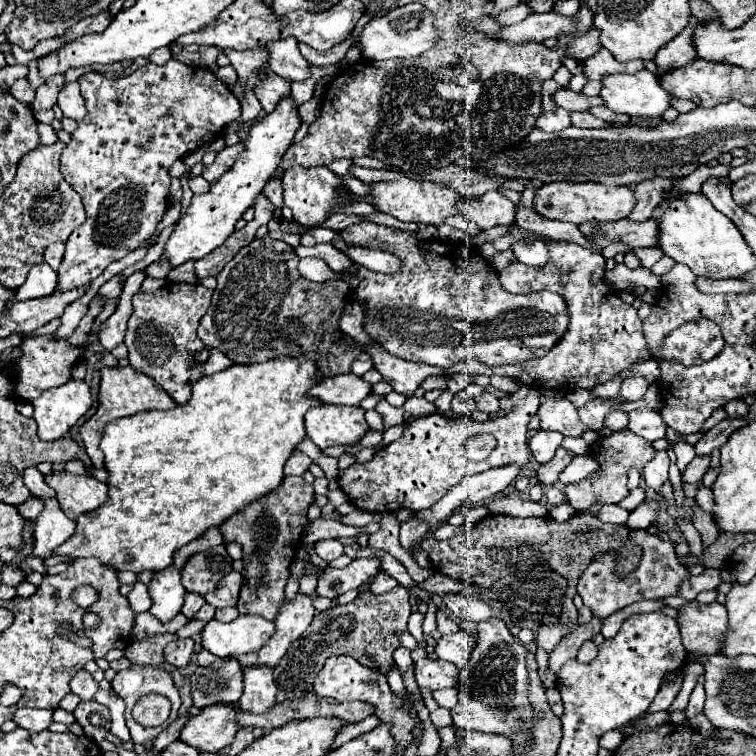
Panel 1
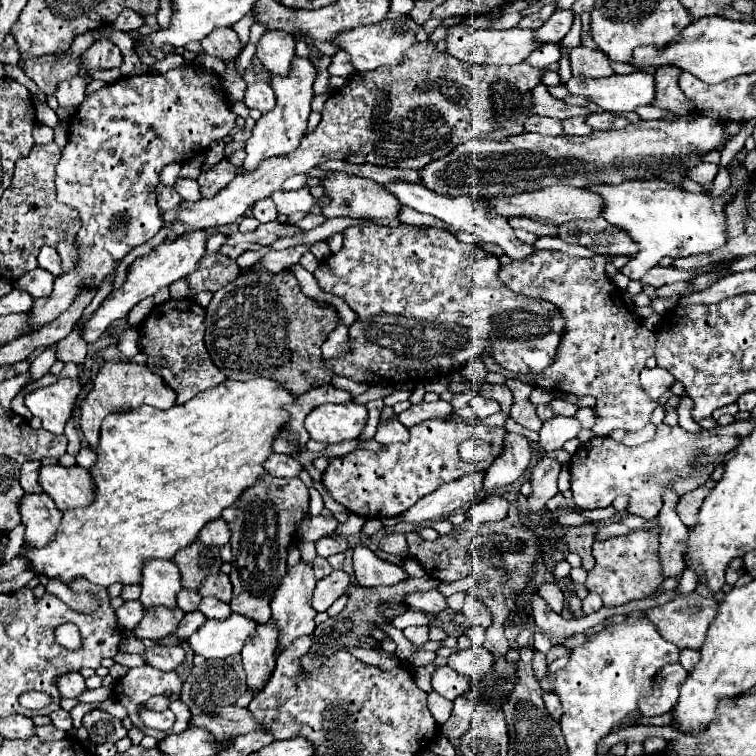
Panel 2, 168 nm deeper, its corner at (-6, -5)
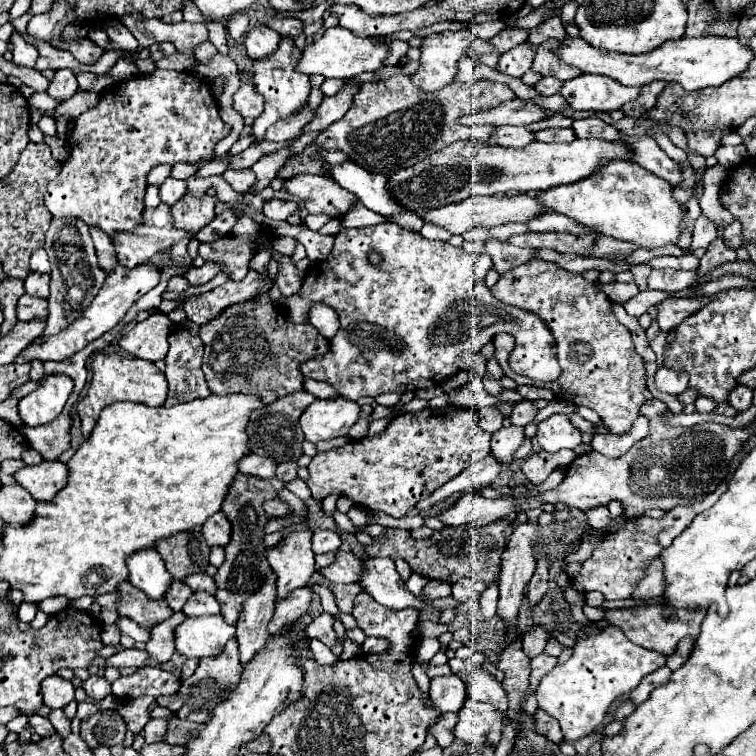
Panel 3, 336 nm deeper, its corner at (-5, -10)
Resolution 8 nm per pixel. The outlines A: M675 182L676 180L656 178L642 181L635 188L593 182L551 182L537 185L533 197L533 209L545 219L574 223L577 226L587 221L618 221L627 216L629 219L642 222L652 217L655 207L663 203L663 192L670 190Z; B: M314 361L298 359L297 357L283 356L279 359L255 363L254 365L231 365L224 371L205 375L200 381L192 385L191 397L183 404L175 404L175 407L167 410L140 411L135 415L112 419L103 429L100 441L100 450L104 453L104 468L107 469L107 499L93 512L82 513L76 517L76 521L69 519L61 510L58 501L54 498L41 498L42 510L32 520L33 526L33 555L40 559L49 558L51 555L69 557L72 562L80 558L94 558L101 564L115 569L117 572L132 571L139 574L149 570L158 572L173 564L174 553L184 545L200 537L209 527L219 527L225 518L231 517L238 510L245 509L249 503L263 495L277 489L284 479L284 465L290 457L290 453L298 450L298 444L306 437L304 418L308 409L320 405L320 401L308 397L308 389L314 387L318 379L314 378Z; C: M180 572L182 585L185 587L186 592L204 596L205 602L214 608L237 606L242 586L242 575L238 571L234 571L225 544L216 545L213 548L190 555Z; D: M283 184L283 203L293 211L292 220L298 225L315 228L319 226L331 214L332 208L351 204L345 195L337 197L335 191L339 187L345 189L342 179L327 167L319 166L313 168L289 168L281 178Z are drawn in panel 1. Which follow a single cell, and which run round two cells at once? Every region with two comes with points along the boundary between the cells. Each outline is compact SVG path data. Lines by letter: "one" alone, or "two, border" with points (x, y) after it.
A: two, border (632, 188), (635, 201), (630, 213), (627, 215)
B: two, border (76, 521), (73, 531), (52, 554)
C: two, border (233, 571), (230, 570), (204, 596)
D: one

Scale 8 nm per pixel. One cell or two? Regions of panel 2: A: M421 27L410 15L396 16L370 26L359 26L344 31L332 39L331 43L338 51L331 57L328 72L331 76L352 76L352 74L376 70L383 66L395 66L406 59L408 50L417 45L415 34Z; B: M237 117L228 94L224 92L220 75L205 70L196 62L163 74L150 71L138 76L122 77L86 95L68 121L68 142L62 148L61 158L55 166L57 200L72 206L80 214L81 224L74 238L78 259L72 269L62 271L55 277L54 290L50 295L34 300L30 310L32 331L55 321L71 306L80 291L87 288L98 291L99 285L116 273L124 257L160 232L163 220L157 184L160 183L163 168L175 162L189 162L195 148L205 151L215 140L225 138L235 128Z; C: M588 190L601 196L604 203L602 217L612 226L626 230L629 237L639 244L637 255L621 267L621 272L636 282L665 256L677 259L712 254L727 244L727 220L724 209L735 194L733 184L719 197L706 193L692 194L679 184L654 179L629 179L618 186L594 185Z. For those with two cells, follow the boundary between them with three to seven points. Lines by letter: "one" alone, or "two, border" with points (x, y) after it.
A: two, border (338, 49), (343, 49), (348, 54), (351, 65), (356, 71)
B: one
C: one

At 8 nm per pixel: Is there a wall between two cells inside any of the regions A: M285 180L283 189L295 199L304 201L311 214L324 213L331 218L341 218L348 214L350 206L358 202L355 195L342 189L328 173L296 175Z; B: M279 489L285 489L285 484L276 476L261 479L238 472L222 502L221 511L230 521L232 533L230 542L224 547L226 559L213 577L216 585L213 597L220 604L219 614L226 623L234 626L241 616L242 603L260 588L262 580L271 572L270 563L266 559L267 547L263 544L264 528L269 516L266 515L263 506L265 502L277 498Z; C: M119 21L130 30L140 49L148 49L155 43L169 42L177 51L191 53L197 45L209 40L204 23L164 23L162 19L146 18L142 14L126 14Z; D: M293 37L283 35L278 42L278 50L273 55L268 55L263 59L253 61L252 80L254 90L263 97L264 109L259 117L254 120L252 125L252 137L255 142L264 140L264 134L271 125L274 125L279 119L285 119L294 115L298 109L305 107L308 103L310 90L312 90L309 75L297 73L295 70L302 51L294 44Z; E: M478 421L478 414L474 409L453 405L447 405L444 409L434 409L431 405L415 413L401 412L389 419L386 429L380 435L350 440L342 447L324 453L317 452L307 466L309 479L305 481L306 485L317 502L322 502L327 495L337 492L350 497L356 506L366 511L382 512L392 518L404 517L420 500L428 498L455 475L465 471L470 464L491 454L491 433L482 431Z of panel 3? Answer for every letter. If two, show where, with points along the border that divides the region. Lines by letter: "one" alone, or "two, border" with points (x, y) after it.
A: one
B: one
C: one
D: one
E: one

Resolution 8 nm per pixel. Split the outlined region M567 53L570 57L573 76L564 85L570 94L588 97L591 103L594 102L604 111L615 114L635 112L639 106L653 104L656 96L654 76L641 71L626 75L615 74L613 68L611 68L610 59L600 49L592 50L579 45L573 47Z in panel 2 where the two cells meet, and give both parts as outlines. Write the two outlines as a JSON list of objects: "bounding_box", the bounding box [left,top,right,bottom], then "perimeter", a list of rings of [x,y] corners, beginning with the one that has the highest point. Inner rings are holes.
[{"bounding_box":[567,45,615,79],"perimeter":[[[579,45],[567,52],[572,68],[572,75],[576,77],[599,79],[615,74],[607,54],[602,50],[592,50]]]},{"bounding_box":[564,71,656,114],"perimeter":[[[641,71],[626,75],[612,74],[599,79],[572,76],[564,85],[570,94],[588,97],[591,103],[594,102],[604,111],[615,114],[627,114],[635,112],[639,106],[649,106],[656,96],[654,76]]]}]

